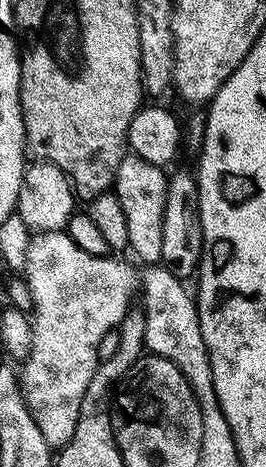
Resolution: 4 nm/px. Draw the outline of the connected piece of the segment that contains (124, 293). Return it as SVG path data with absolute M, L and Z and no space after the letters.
M34 232L29 238L23 280L29 285L33 309L31 312L31 351L20 366L21 394L27 407L43 431L50 447L65 445L75 435L77 420L85 402L86 391L97 370L99 341L121 324L125 313L134 304L133 292L137 289L137 273L125 261L116 261L116 256L96 257L87 255L68 235L68 232Z

